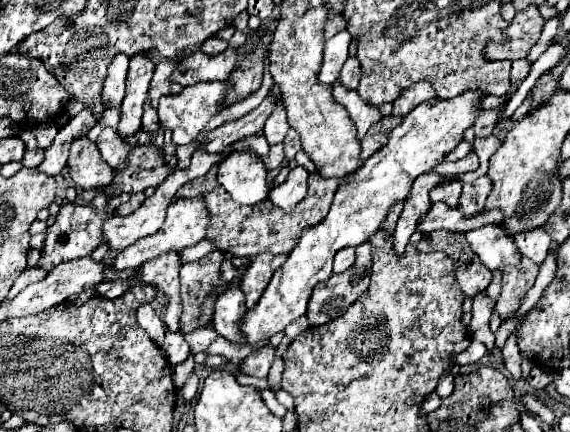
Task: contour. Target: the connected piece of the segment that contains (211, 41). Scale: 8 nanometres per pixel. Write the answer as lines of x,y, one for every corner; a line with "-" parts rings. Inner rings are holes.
215,35
209,37
207,41
203,41
203,45
201,45
201,51
207,53
207,55
219,55
225,49
227,49
227,41
223,41
223,39
215,37

